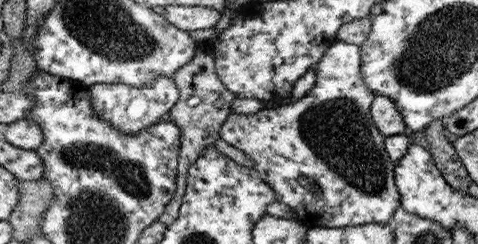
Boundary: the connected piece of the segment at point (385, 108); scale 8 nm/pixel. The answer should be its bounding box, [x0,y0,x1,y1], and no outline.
[370,95,406,137]

